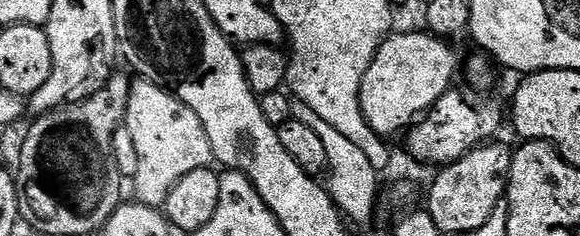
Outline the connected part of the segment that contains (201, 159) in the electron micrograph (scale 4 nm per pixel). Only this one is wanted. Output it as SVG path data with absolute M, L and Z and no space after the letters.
M153 83L132 84L133 93L129 98L124 126L131 129L131 137L135 137L135 149L139 152L136 202L160 208L173 186L184 175L200 167L210 166L214 158L199 117L195 117L193 110L183 105L183 101L172 91Z

